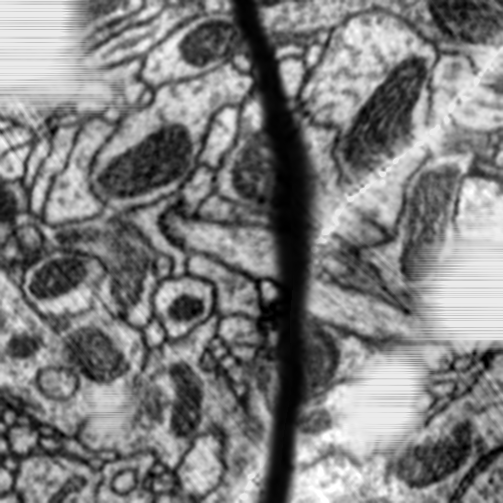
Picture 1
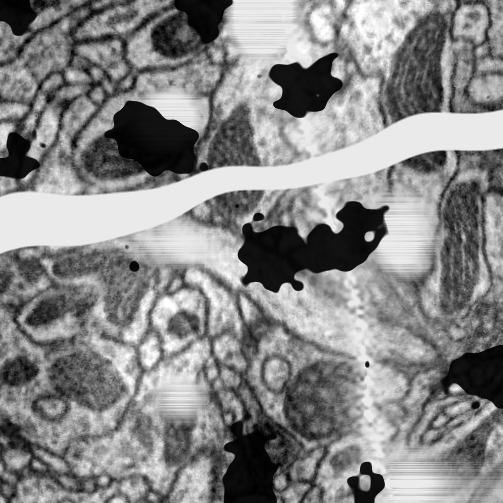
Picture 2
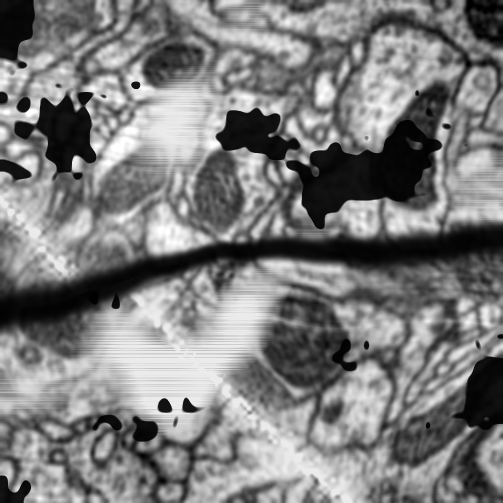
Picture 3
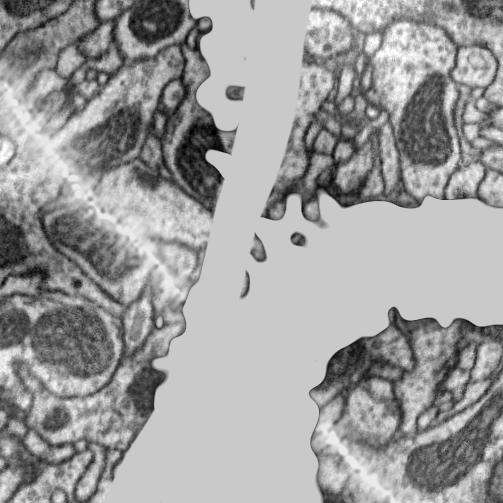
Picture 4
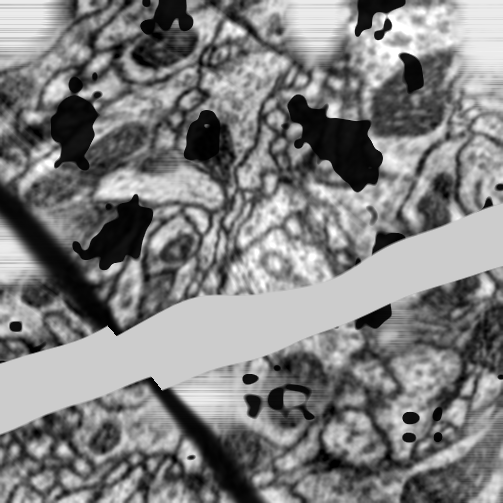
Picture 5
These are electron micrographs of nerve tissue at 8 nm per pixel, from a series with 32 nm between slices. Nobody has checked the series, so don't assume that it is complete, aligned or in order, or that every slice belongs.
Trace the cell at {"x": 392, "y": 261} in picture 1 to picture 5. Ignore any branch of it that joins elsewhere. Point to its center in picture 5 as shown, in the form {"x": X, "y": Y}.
{"x": 432, "y": 211}

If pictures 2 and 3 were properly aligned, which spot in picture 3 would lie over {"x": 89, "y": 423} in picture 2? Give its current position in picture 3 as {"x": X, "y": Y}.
{"x": 66, "y": 370}

